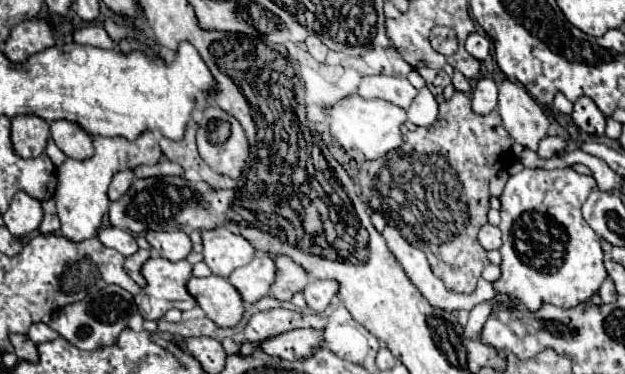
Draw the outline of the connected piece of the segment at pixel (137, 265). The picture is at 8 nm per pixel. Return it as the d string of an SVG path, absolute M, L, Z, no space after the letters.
M138 250L136 254L128 256L126 262L124 262L126 274L130 274L130 278L132 278L138 286L142 286L142 288L146 286L146 280L144 280L144 276L140 274L140 268L142 268L142 264L144 264L148 258L150 258L150 252L148 252L148 250Z

